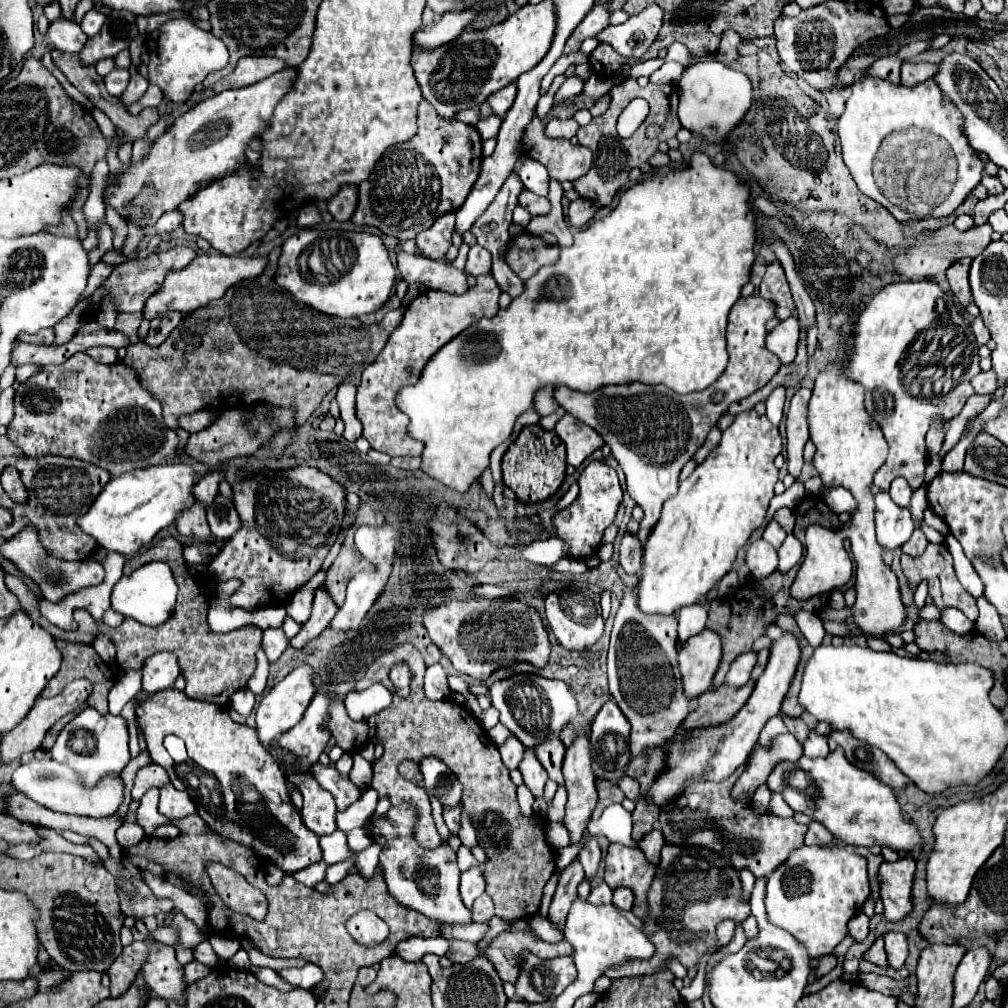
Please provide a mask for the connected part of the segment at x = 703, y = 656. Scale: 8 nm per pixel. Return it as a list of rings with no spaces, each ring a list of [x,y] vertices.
[[[710,629],[700,631],[682,645],[678,653],[678,667],[682,673],[682,685],[688,699],[696,699],[698,695],[710,689],[720,657],[722,639],[718,633]]]

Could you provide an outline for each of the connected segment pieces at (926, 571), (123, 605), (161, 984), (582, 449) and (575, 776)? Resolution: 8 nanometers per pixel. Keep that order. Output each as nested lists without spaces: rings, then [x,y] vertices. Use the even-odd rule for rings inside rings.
[[[930,543],[924,551],[922,557],[908,557],[908,555],[902,555],[902,571],[904,571],[904,577],[908,579],[910,583],[910,589],[916,591],[916,587],[922,583],[922,581],[928,581],[928,597],[932,599],[932,603],[938,607],[938,609],[944,609],[944,607],[956,607],[960,609],[970,621],[976,621],[978,617],[978,607],[976,607],[976,599],[960,585],[960,581],[956,579],[956,573],[954,573],[954,567],[952,567],[952,555],[950,551],[946,549],[944,543],[936,545],[936,543]]]
[[[154,561],[142,565],[140,569],[132,571],[130,575],[122,575],[122,579],[112,589],[112,609],[122,613],[124,617],[132,617],[142,625],[160,625],[164,623],[176,605],[178,583],[170,571],[170,567],[162,561]]]
[[[148,939],[148,943],[150,955],[142,965],[144,981],[154,995],[166,1001],[174,999],[176,1003],[184,1003],[184,991],[188,985],[184,981],[184,967],[176,961],[174,947],[160,945],[152,939]]]
[[[564,415],[556,423],[554,431],[566,443],[566,451],[568,451],[566,459],[574,467],[578,467],[590,453],[594,453],[604,445],[604,439],[592,427],[588,427],[586,423],[582,423],[572,415]]]
[[[580,731],[572,745],[566,749],[564,757],[564,779],[566,779],[566,791],[568,791],[568,803],[566,803],[566,817],[564,827],[570,833],[570,843],[576,845],[582,839],[582,833],[586,829],[586,823],[590,821],[590,815],[596,807],[598,793],[596,793],[596,779],[592,773],[592,757],[590,757],[590,743],[588,743],[588,731]]]

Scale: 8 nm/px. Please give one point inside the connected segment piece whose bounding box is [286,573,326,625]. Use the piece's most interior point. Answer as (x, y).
(298, 607)

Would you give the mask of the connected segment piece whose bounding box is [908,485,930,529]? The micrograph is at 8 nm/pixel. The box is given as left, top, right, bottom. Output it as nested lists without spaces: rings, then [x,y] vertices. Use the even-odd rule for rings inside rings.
[[[922,485],[922,487],[914,489],[912,499],[910,499],[910,505],[908,505],[908,509],[910,509],[910,513],[912,513],[912,519],[914,519],[914,523],[916,523],[916,529],[920,529],[922,519],[924,519],[924,511],[926,511],[928,507],[930,507],[930,503],[928,503],[928,497],[926,497],[926,485]]]

